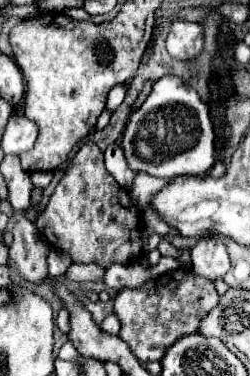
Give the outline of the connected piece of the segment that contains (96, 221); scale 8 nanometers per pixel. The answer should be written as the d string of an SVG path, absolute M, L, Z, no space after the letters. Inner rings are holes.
M88 141L80 145L78 153L66 167L44 213L36 219L36 227L54 249L66 251L74 259L74 263L98 263L102 267L108 267L110 263L132 263L142 255L142 229L136 225L136 217L138 209L132 205L128 191L122 189L116 179L106 171L102 151Z

